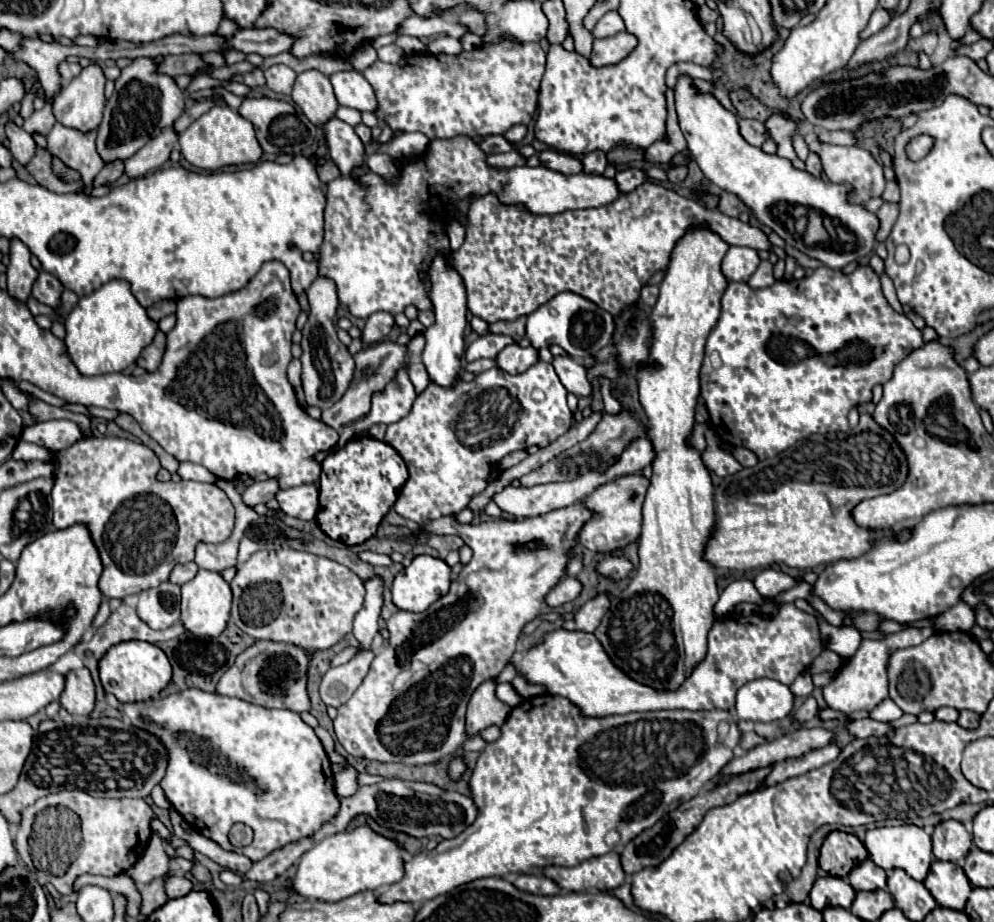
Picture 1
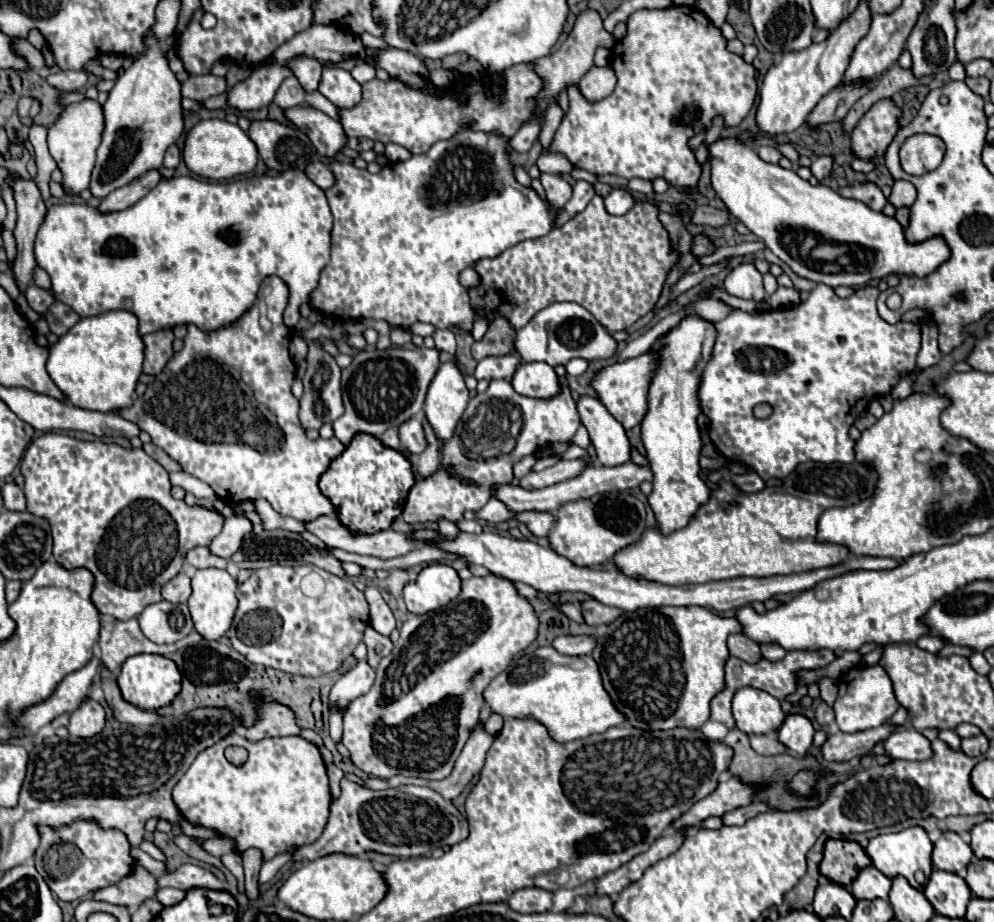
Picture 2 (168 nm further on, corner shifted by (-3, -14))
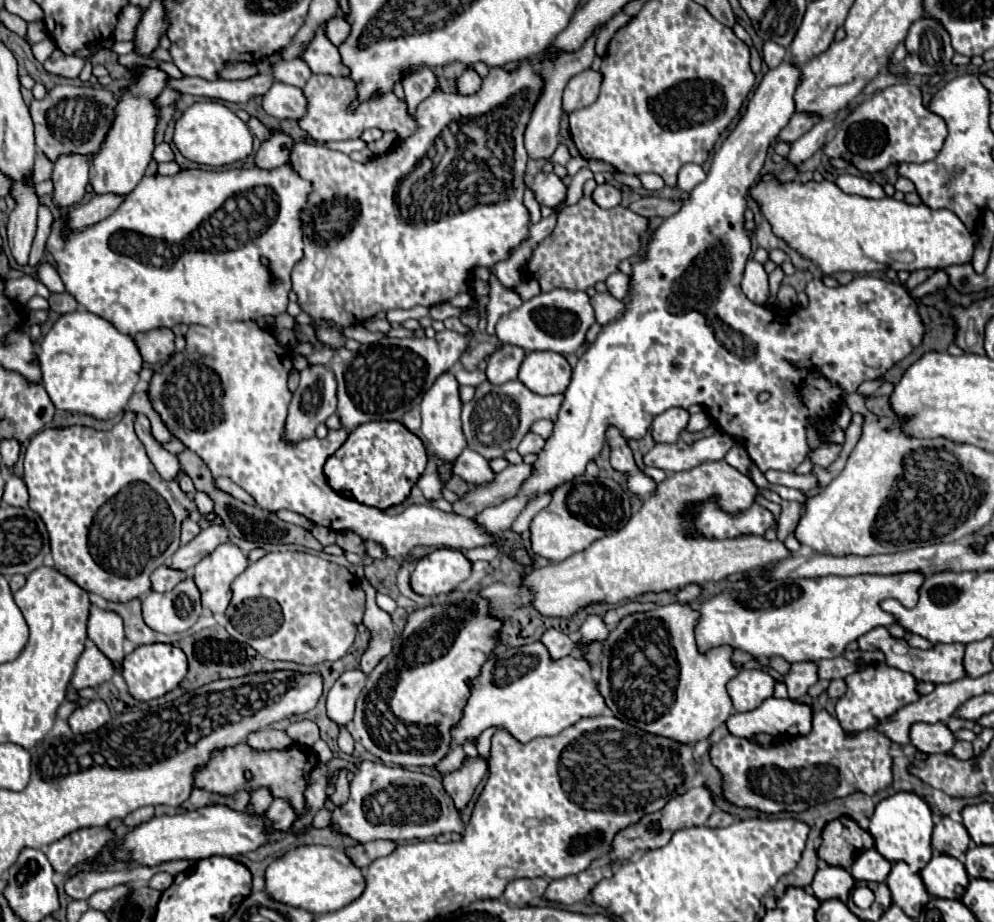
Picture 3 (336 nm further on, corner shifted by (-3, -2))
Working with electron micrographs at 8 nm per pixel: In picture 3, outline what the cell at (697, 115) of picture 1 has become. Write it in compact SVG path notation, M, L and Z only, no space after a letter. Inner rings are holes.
M762 173L748 195L758 203L760 213L772 225L774 235L784 239L802 257L816 263L822 275L838 271L942 269L970 263L978 241L978 237L966 231L962 221L948 209L934 211L926 205L908 205L892 197L868 199L848 195L840 191L834 181L826 179L820 183L782 183L772 173ZM850 201L854 201L854 205Z

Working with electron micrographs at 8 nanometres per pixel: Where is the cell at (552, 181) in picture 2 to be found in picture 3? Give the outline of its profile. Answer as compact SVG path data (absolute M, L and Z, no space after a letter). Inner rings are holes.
M538 173L534 177L532 189L534 189L540 205L548 205L552 209L558 207L562 203L562 199L566 197L566 185L562 183L562 179L556 173Z

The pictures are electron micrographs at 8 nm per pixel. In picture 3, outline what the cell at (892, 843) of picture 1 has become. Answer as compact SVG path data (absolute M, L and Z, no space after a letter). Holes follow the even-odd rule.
M896 793L878 803L874 815L870 817L870 835L874 837L876 851L890 863L904 861L914 873L920 873L932 857L932 813L922 797L914 793Z

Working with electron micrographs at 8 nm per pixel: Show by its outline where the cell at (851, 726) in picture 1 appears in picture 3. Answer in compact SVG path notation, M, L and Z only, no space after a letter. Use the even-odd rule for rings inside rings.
M914 723L910 743L922 753L950 753L956 739L944 723Z

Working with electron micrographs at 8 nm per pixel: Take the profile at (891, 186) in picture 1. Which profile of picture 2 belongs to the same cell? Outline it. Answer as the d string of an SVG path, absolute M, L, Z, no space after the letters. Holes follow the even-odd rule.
M896 181L888 199L894 207L910 207L916 201L916 189L908 181Z

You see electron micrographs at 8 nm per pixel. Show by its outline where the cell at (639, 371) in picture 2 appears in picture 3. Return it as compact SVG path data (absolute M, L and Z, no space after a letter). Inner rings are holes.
M782 61L764 75L748 101L746 113L714 153L706 181L696 185L682 203L682 209L664 219L656 229L644 261L634 265L632 295L626 313L602 327L596 341L586 349L572 371L572 381L564 391L566 399L554 423L554 433L540 451L540 459L534 463L538 471L522 485L514 499L484 509L474 517L490 533L502 535L528 499L582 475L586 463L596 459L604 447L604 431L608 425L618 427L626 439L642 439L656 415L678 405L688 409L698 403L722 433L746 447L750 459L762 473L766 469L794 471L806 457L814 465L828 467L838 459L842 447L824 447L824 443L820 443L816 449L810 449L808 429L818 429L822 421L832 419L842 405L842 395L856 393L860 383L884 375L894 363L902 361L922 343L926 329L916 301L902 285L876 277L856 277L848 285L836 289L826 287L820 277L814 277L806 285L808 307L786 311L784 321L774 321L774 307L758 309L740 289L740 275L736 275L736 269L744 269L750 255L750 233L744 231L746 195L762 171L770 143L796 111L794 93L800 79L802 73L792 61ZM762 391L772 395L766 403L758 401L758 393Z

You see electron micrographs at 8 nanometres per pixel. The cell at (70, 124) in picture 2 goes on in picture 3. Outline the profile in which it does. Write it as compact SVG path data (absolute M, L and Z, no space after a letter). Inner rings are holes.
M68 153L60 155L54 163L54 203L58 203L62 209L72 207L84 197L84 189L88 183L88 155L80 153Z

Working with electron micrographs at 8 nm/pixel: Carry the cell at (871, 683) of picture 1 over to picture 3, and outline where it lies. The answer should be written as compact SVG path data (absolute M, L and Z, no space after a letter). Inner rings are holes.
M884 663L866 665L862 669L850 673L844 681L846 681L846 693L836 703L836 717L844 731L858 733L864 729L872 729L872 727L876 727L876 723L880 719L890 717L896 709L918 699L914 677L910 673L888 667Z

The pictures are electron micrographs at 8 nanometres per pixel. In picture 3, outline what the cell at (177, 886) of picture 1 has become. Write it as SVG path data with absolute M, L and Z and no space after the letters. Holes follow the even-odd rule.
M156 873L150 879L150 887L152 889L158 889L158 891L166 891L172 885L172 881L174 881L174 877L170 873Z

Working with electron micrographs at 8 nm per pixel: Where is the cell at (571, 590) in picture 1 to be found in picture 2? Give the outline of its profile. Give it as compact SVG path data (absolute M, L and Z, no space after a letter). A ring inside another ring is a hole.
M584 601L582 603L582 609L584 609L584 619L588 625L596 627L596 625L604 625L604 623L612 623L614 619L618 619L622 615L620 609L616 607L608 607L608 605L602 605L598 601Z

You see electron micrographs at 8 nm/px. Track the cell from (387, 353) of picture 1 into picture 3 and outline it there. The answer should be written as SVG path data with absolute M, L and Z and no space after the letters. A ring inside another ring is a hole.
M444 329L442 333L436 333L434 339L384 337L376 343L360 345L358 351L318 345L308 361L326 363L334 371L338 381L338 417L342 421L342 427L346 431L352 431L368 421L398 421L412 407L418 407L424 393L432 387L434 379L460 359L466 345L466 337Z

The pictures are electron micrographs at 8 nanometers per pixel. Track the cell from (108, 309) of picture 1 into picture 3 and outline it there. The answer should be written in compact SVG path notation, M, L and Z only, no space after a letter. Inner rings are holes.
M74 311L74 313L62 315L52 325L48 335L42 339L38 359L40 359L44 389L48 391L52 403L58 409L64 409L70 413L92 415L96 419L110 419L126 407L126 403L130 401L134 387L138 383L138 373L142 369L142 357L140 357L140 351L138 351L134 339L126 333L120 333L104 317L94 315L90 311Z

